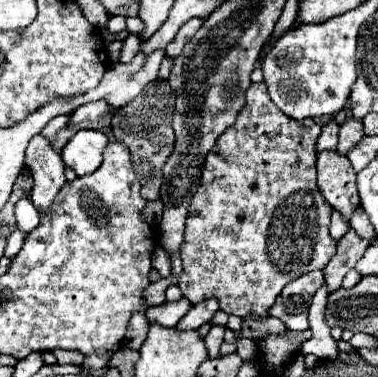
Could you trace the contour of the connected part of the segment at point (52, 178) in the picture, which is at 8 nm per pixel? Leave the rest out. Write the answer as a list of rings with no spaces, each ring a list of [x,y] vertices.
[[[41,134],[31,138],[27,148],[27,166],[31,168],[33,182],[35,182],[31,190],[31,198],[37,210],[47,210],[53,198],[57,196],[57,192],[67,182],[63,174],[65,166],[61,164],[63,164],[61,154],[51,148],[47,138],[43,138]]]

